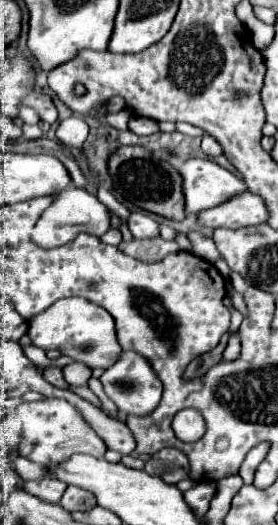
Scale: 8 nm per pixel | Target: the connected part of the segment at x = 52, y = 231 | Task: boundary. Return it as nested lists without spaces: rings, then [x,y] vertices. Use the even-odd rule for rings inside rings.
[[[68,186],[66,190],[62,190],[56,196],[54,204],[44,210],[42,218],[38,220],[38,224],[34,228],[34,240],[44,248],[52,248],[52,246],[62,246],[64,242],[68,242],[78,232],[88,232],[88,234],[94,234],[94,236],[102,236],[112,228],[110,220],[112,220],[110,210],[102,202],[98,202],[96,196],[92,196],[84,188]]]

